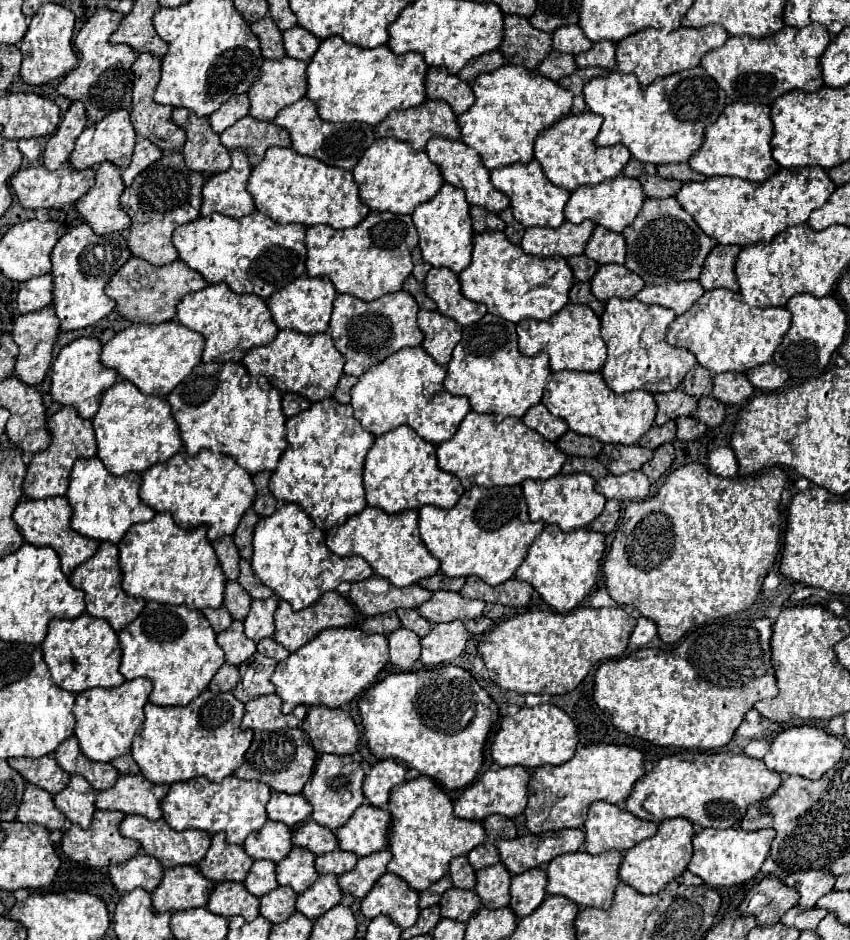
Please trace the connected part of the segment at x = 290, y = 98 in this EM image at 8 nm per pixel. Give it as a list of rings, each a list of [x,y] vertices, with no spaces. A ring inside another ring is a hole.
[[[284,57],[278,61],[264,61],[262,77],[254,81],[252,89],[248,91],[250,115],[256,119],[268,121],[268,119],[274,119],[278,111],[282,111],[284,107],[302,99],[306,95],[306,67],[308,67],[306,61],[300,61],[294,57]]]

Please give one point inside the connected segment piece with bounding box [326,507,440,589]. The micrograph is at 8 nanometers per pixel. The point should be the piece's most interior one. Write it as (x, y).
(391, 544)

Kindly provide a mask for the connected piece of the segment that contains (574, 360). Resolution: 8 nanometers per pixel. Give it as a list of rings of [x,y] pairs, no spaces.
[[[568,303],[562,311],[546,321],[524,319],[516,327],[518,345],[524,355],[548,353],[552,371],[600,371],[608,357],[608,347],[600,337],[600,319],[588,305],[572,305]]]

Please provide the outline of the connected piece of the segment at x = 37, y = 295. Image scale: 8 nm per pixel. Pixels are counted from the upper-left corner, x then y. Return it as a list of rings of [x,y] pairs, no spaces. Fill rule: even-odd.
[[[52,273],[34,277],[26,283],[22,283],[20,291],[18,291],[18,299],[16,299],[18,311],[32,313],[32,311],[38,311],[38,309],[44,309],[46,305],[50,305],[52,303],[52,287],[54,287]]]

